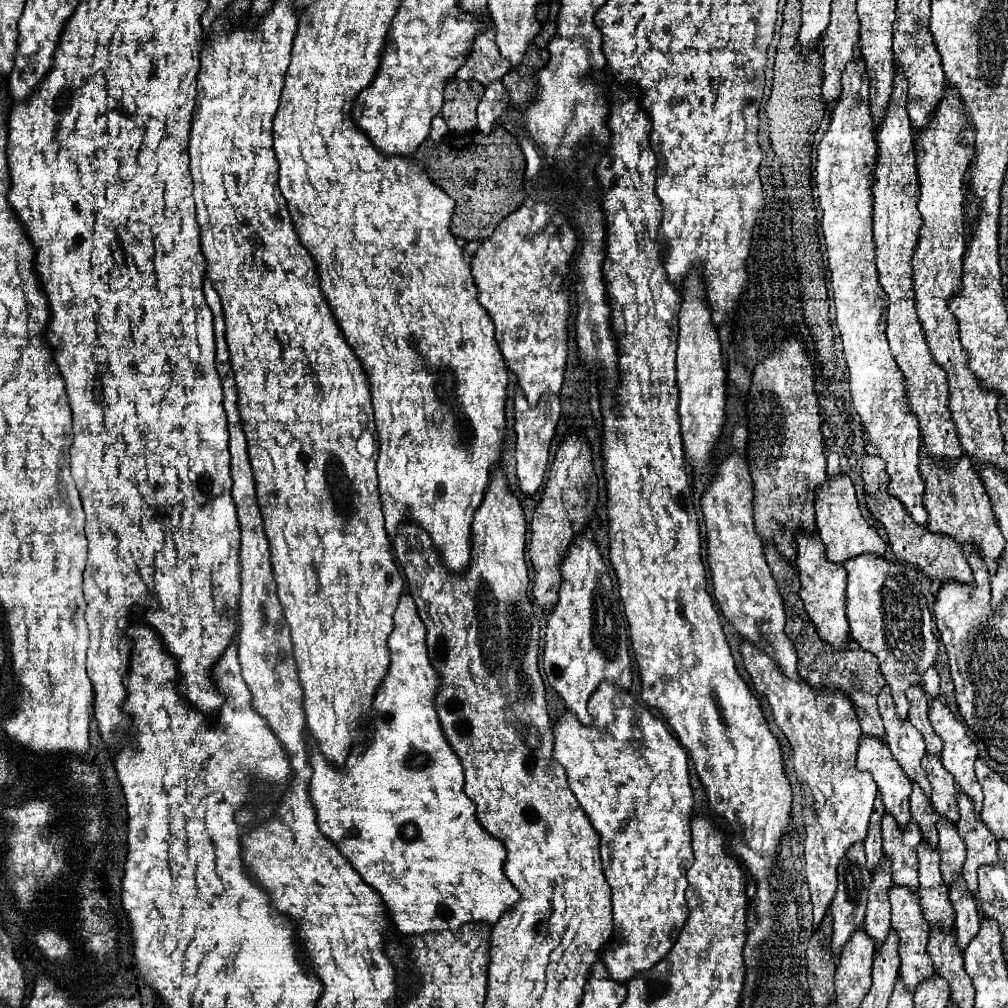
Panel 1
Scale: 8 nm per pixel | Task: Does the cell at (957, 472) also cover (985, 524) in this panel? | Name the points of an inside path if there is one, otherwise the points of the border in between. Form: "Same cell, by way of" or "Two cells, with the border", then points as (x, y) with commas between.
Same cell, by way of (969, 476), (978, 497)

